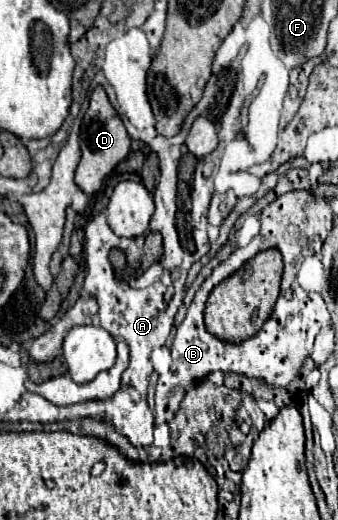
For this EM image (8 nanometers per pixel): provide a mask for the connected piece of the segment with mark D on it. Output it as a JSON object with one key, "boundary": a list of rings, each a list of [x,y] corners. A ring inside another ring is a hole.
{"boundary":[[[96,87],[92,97],[90,97],[90,107],[84,115],[84,123],[82,123],[82,159],[78,163],[76,169],[76,185],[86,193],[86,195],[96,195],[106,179],[106,175],[128,157],[130,153],[130,137],[118,117],[118,113],[114,111],[114,107],[110,105],[106,91],[102,87]]]}

